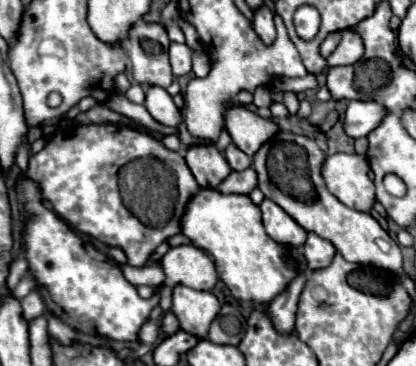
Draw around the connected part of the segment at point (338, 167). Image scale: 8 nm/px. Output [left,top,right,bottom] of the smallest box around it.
[322,154,376,212]

